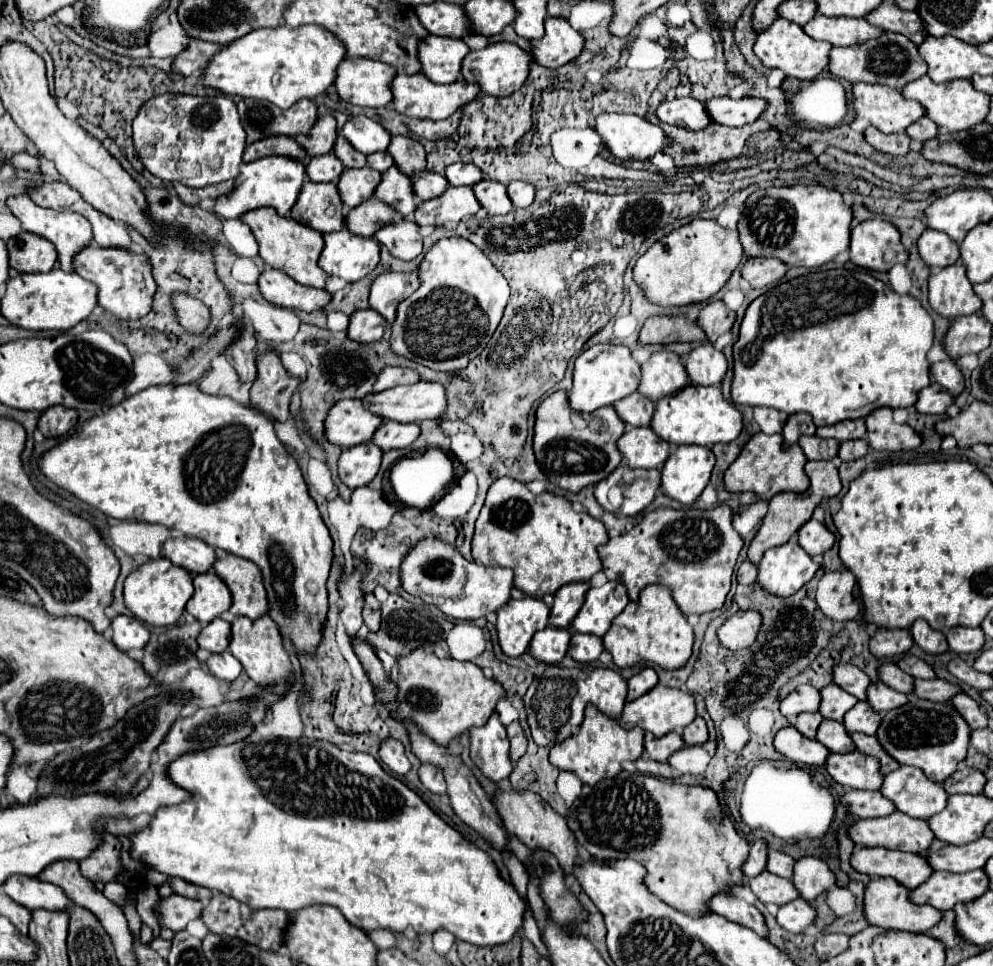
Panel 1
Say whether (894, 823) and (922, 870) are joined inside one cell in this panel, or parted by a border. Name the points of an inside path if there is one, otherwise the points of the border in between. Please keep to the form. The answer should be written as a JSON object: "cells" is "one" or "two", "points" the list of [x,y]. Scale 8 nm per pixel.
{"cells":"two","points":[[857,846],[883,847],[891,850],[902,850],[903,852],[921,853]]}

